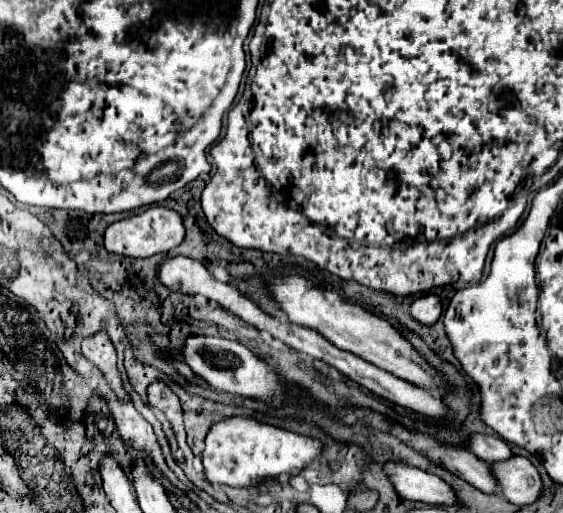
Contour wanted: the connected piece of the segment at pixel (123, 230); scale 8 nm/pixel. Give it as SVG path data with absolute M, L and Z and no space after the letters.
M153 206L143 210L137 216L119 220L115 224L111 224L105 230L105 248L113 254L121 254L121 256L135 256L135 258L147 258L153 254L161 254L167 252L175 246L179 246L185 238L185 226L183 226L183 218L169 208L161 208L161 206Z

